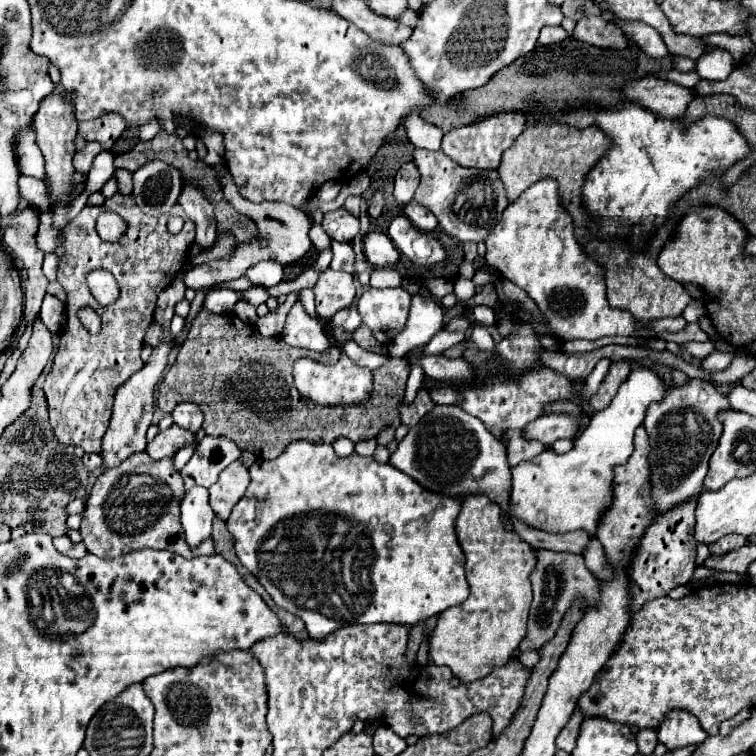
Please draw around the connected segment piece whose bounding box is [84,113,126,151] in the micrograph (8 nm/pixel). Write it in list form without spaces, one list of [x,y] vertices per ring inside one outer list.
[[[108,113],[104,117],[98,117],[98,119],[90,121],[88,125],[84,123],[84,133],[90,137],[96,137],[96,139],[102,139],[96,143],[100,143],[104,151],[110,151],[110,147],[122,135],[124,129],[126,129],[126,121],[116,113]]]

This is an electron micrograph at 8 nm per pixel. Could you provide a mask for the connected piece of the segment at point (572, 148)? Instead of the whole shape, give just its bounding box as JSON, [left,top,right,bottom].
[498,123,610,237]

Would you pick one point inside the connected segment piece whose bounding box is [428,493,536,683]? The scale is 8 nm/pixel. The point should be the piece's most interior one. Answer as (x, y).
(498, 565)

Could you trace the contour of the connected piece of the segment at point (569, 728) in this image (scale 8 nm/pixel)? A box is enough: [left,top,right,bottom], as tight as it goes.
[556,711,584,753]

